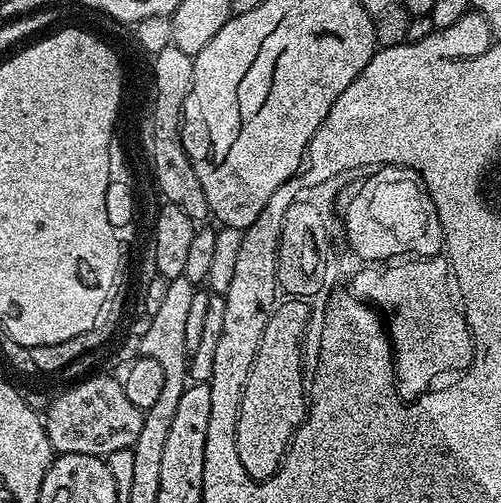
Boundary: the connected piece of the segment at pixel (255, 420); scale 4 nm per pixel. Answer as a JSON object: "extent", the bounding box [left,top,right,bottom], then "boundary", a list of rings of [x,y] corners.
{"extent":[233,300,312,482],"boundary":[[[283,300],[277,306],[279,308],[275,310],[273,319],[263,323],[262,326],[262,337],[258,349],[254,352],[254,361],[242,391],[236,422],[236,438],[233,442],[236,446],[236,454],[240,458],[240,466],[244,466],[247,474],[259,482],[271,480],[278,473],[295,434],[308,419],[308,384],[304,379],[304,341],[307,339],[308,325],[312,320],[309,306],[299,300]]]}

